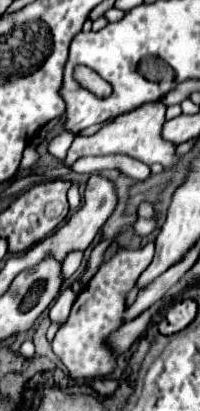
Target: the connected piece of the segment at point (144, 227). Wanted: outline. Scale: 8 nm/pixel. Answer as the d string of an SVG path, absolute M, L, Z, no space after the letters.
M154 213L152 219L142 219L142 217L140 217L140 219L136 221L136 233L138 233L140 237L152 233L156 227L158 227L158 215L156 215L156 213Z

